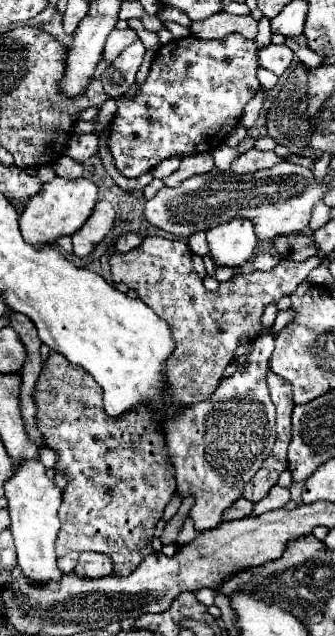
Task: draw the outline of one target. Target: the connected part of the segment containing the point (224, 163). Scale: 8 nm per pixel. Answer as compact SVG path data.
M224 143L218 145L218 147L212 151L215 167L220 171L227 171L234 159L240 156L240 153L236 149L229 147Z

